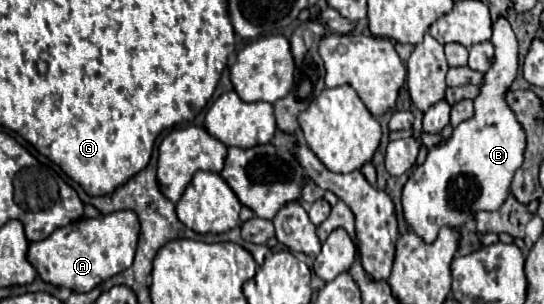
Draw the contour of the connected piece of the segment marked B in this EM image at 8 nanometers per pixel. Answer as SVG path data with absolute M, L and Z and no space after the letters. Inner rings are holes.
M498 18L492 30L490 42L496 48L496 54L492 68L484 76L482 92L474 100L474 118L462 122L454 128L452 138L428 152L426 162L412 172L402 192L406 222L410 230L426 242L432 242L438 236L438 228L442 228L442 224L462 227L465 217L460 210L474 206L484 206L484 211L498 210L510 192L516 168L520 168L524 160L524 130L504 102L504 94L518 72L518 42L504 18Z

